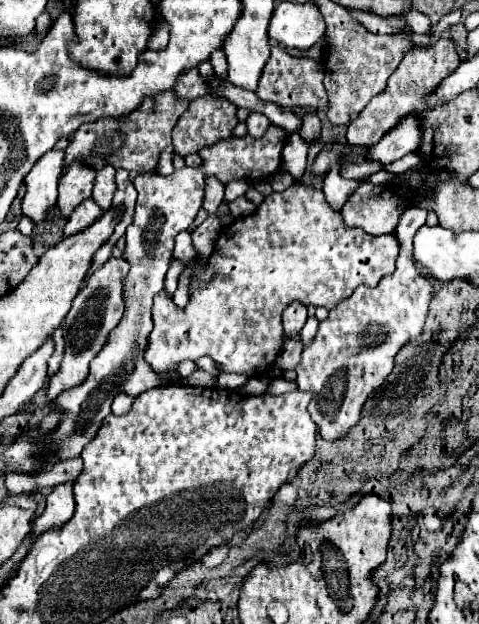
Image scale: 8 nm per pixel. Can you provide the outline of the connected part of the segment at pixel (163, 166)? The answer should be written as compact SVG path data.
M168 146L168 148L164 148L164 150L162 150L160 160L158 160L158 168L156 168L156 172L158 172L158 174L166 176L166 174L172 174L172 172L174 172L174 168L172 168L172 160L170 160L170 154L172 154L172 152L174 152L174 148L172 148L172 146Z

